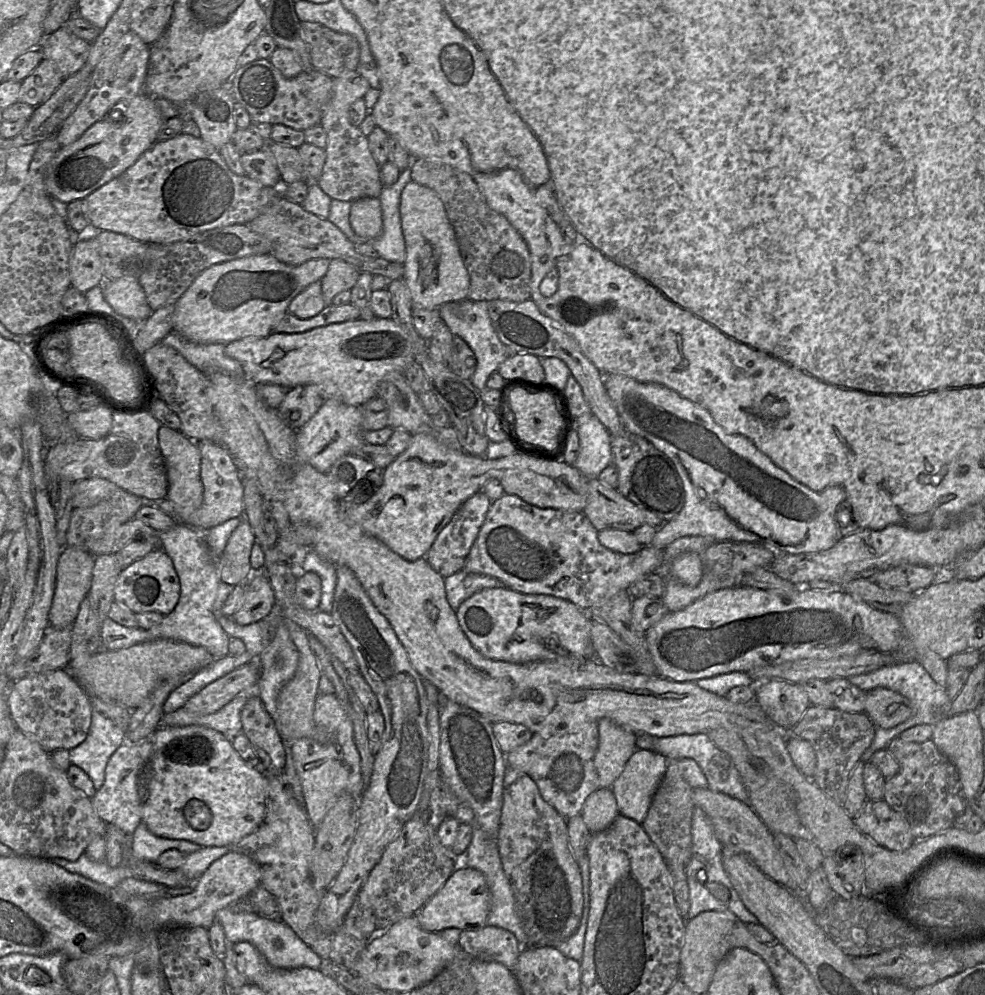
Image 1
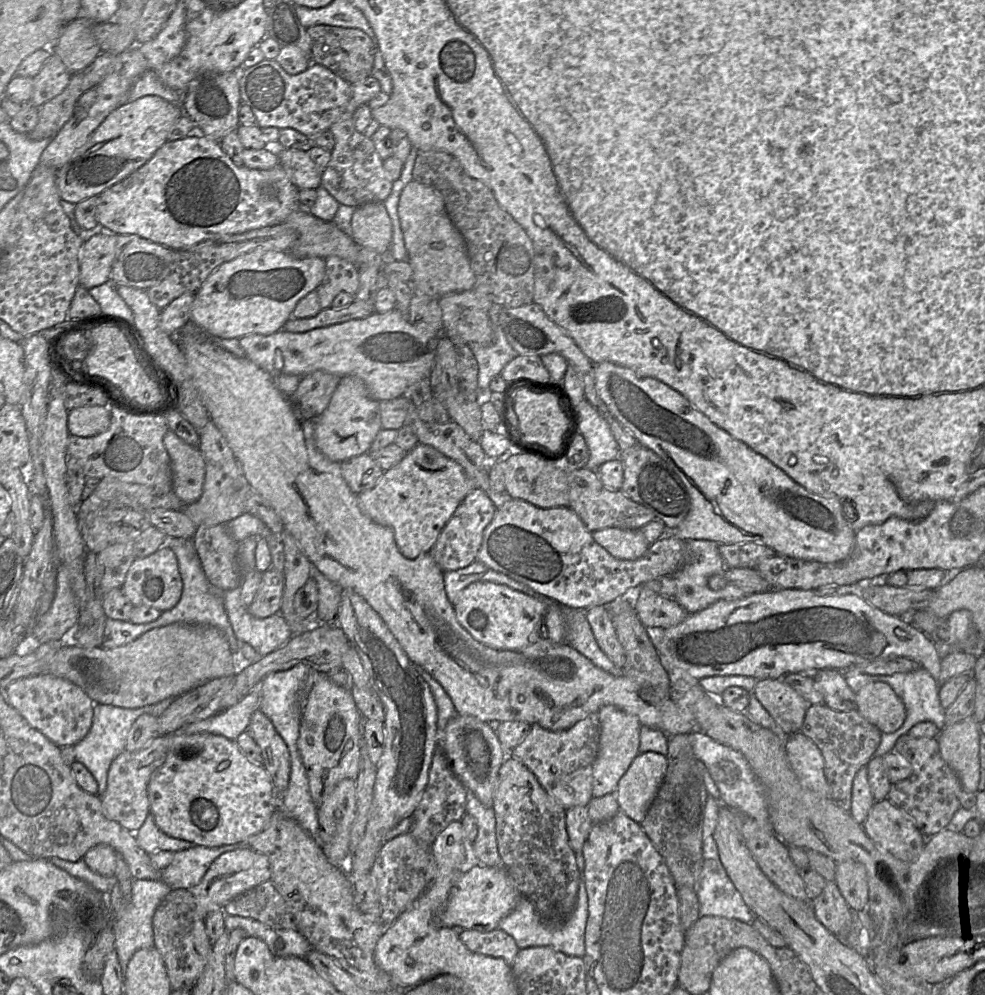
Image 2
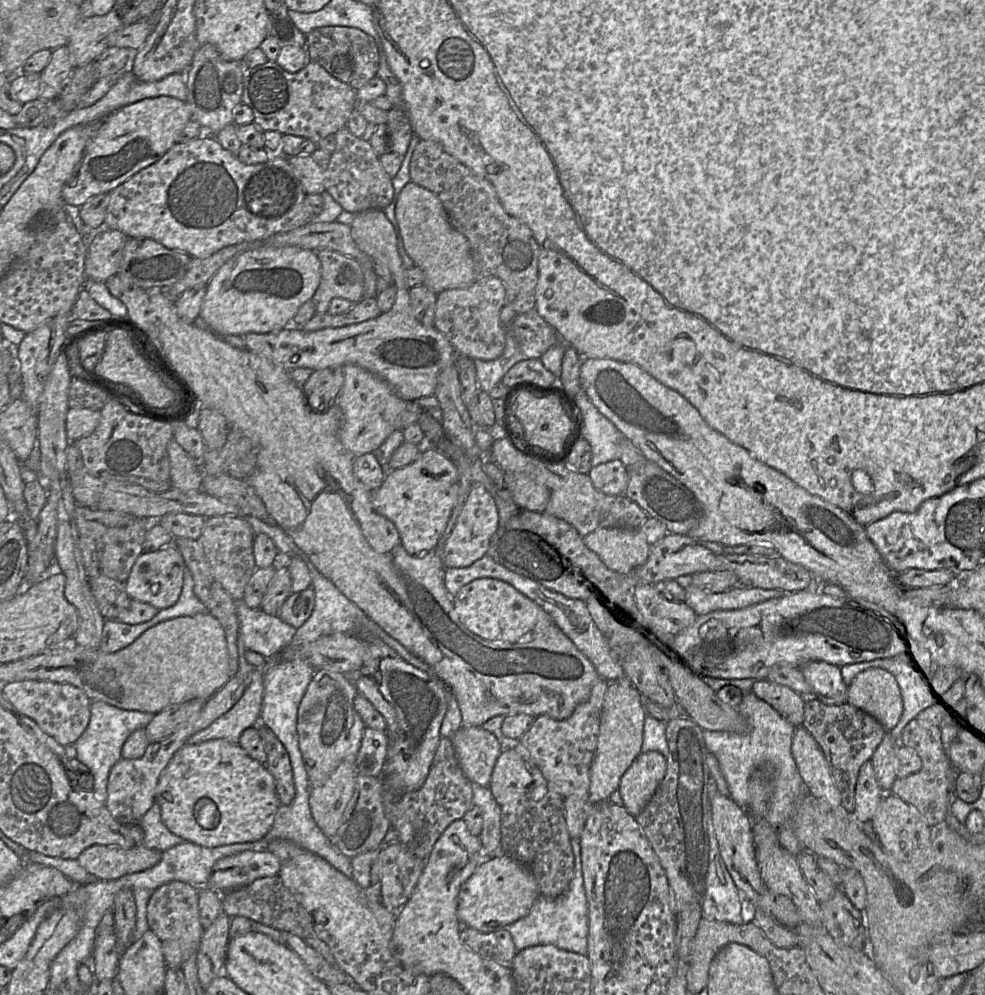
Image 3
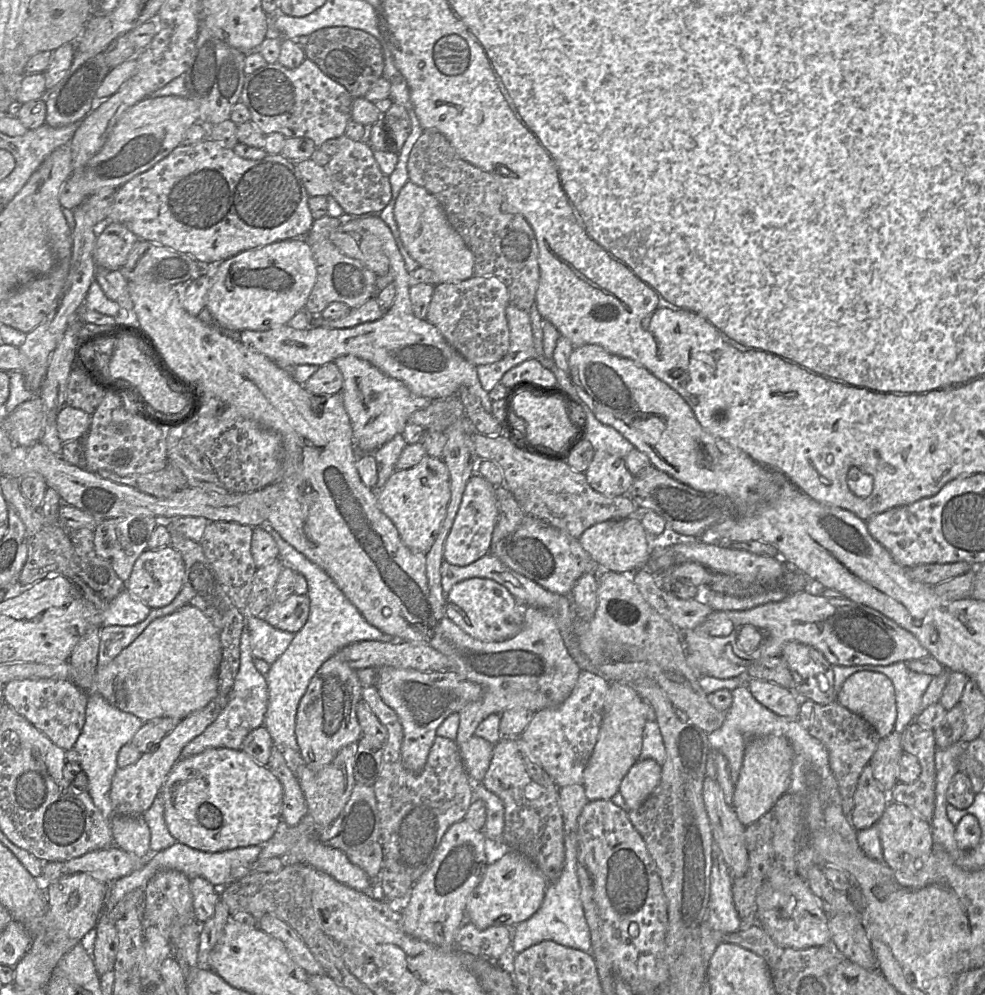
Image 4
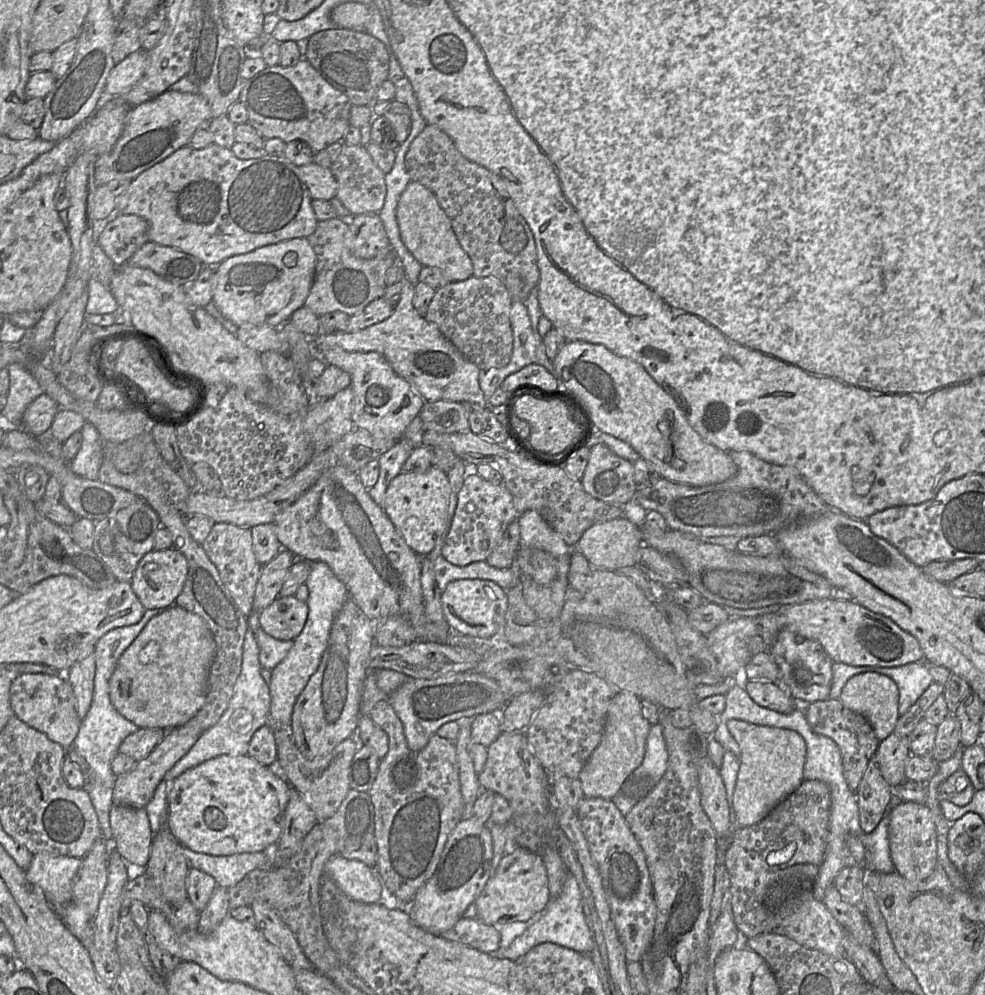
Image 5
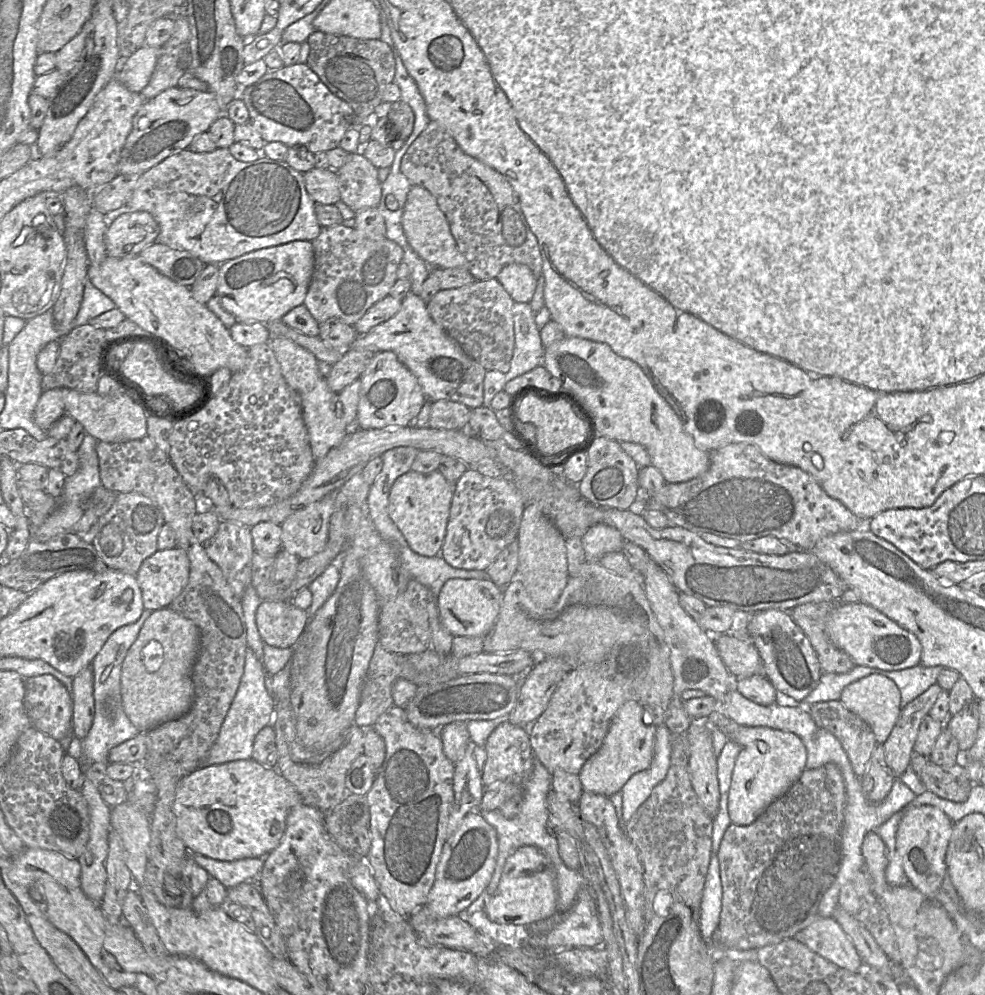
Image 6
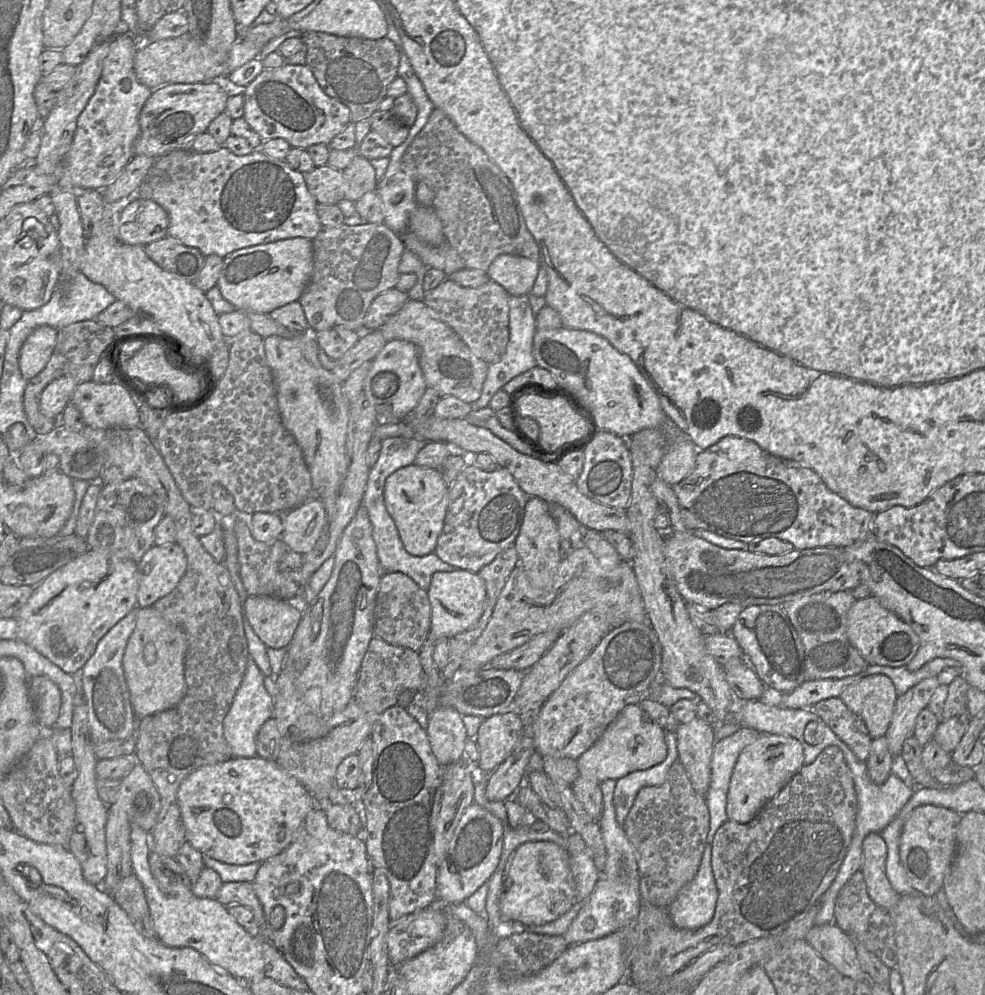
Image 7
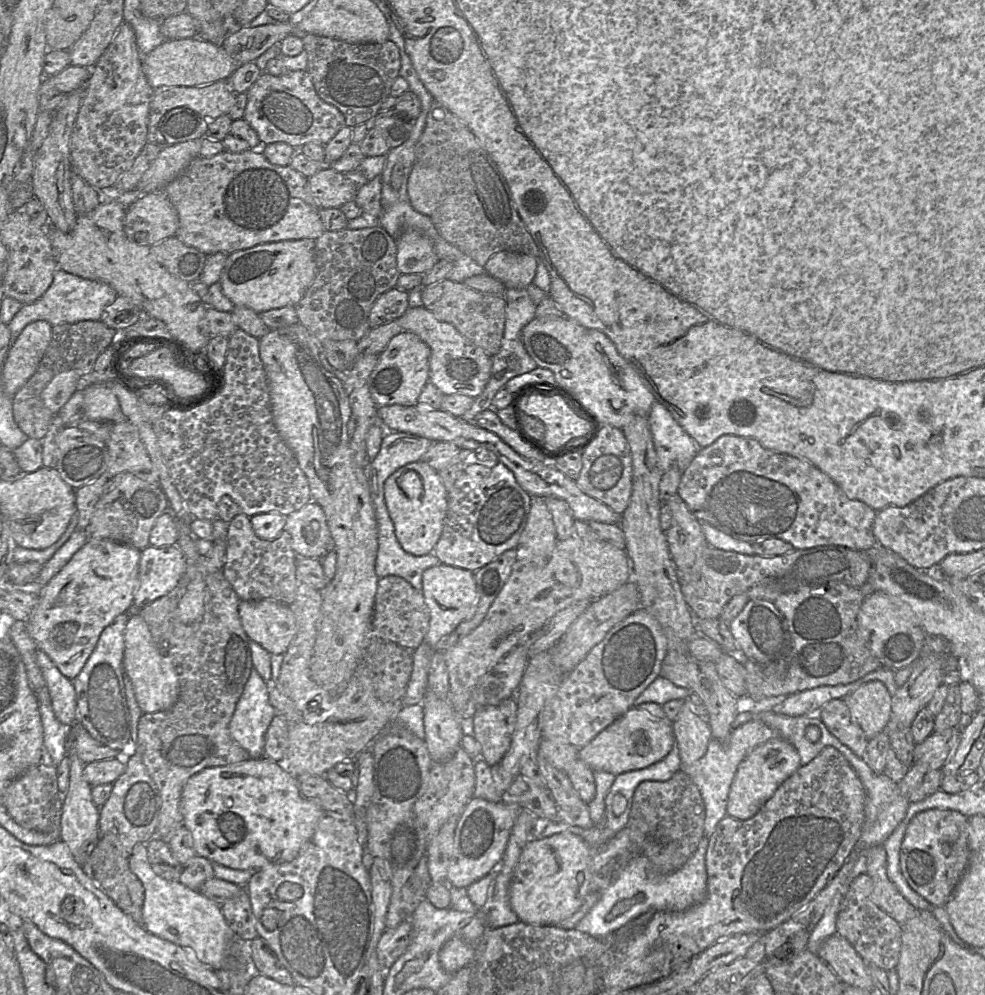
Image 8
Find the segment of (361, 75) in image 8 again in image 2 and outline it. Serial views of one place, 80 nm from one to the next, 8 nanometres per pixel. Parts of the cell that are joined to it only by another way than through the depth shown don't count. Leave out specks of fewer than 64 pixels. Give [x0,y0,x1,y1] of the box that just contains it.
[306,25,375,85]

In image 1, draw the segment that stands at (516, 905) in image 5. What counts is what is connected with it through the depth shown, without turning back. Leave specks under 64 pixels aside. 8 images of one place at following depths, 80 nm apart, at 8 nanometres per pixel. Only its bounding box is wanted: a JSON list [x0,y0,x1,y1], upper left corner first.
[416,868,490,932]

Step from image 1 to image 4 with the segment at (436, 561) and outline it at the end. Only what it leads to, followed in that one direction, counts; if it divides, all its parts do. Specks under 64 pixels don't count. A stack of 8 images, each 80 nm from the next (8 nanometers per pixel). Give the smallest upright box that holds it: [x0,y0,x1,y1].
[444,471,497,566]

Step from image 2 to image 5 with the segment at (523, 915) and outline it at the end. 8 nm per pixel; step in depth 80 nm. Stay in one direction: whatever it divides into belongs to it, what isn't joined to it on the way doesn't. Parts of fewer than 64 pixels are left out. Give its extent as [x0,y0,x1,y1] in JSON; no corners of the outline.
[490,872,593,961]

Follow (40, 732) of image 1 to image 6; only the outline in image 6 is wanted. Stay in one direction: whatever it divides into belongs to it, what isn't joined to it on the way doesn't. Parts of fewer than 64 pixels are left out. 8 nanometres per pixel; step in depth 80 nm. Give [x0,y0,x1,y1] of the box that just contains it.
[23,674,72,742]

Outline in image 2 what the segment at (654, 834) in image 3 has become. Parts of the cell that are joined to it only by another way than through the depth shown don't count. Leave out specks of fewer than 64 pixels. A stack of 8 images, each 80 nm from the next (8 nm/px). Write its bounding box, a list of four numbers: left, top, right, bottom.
[640,734,719,888]

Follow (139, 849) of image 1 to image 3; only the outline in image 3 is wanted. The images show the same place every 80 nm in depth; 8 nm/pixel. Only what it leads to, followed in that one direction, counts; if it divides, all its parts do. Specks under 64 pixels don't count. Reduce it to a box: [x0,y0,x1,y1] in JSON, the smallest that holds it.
[139,802,184,852]

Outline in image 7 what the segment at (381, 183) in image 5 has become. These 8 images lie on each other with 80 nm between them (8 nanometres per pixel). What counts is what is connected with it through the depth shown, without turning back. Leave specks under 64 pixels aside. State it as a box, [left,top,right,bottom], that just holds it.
[342,154,377,202]

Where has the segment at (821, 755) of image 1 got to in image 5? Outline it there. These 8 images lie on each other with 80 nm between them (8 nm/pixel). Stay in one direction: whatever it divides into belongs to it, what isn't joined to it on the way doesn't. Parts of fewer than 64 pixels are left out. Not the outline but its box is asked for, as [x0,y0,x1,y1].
[805,699,880,792]

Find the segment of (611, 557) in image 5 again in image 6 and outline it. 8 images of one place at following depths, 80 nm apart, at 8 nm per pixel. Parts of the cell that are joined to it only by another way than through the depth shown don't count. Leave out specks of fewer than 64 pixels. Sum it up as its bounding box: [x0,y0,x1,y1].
[581,523,625,560]

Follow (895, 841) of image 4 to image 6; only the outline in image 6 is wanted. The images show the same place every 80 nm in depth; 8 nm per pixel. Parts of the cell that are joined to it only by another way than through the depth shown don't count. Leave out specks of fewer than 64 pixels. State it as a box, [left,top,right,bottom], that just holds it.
[896,805,954,894]

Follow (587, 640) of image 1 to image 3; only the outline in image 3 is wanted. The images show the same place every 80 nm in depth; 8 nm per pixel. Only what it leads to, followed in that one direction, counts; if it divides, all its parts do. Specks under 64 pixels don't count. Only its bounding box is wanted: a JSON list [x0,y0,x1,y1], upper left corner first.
[452,578,548,642]

